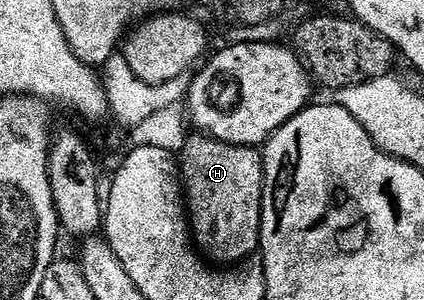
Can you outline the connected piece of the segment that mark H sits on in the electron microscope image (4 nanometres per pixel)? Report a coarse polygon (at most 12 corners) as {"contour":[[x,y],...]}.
{"contour":[[202,133],[181,182],[198,250],[259,251],[263,156]]}

